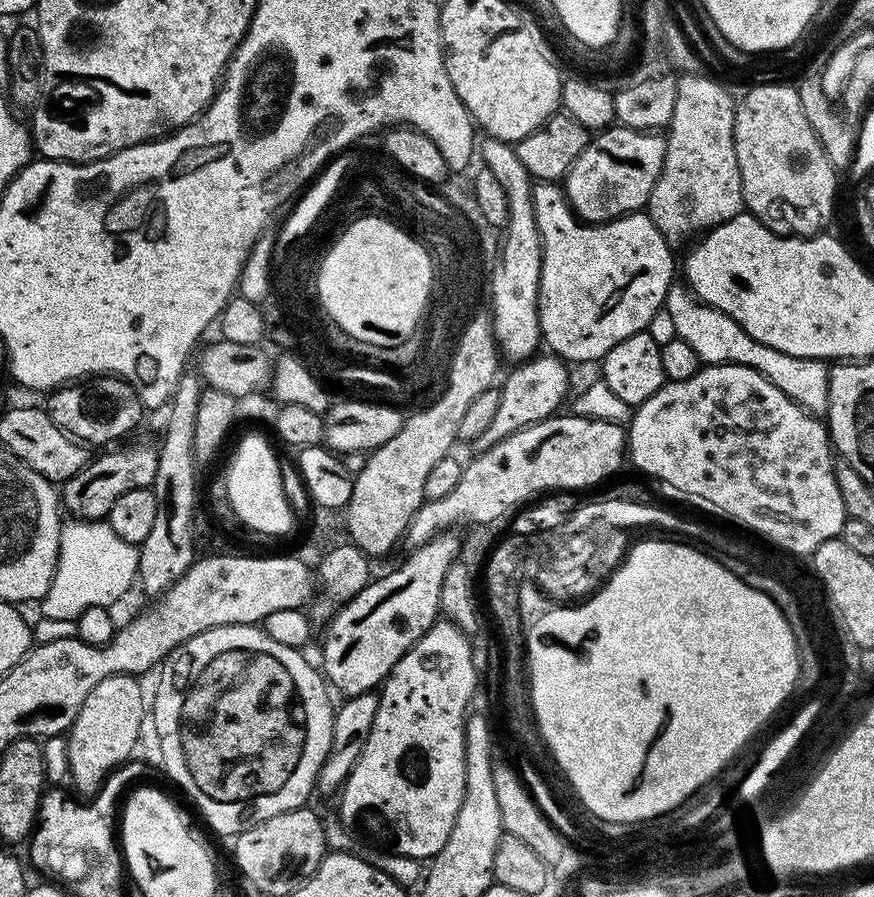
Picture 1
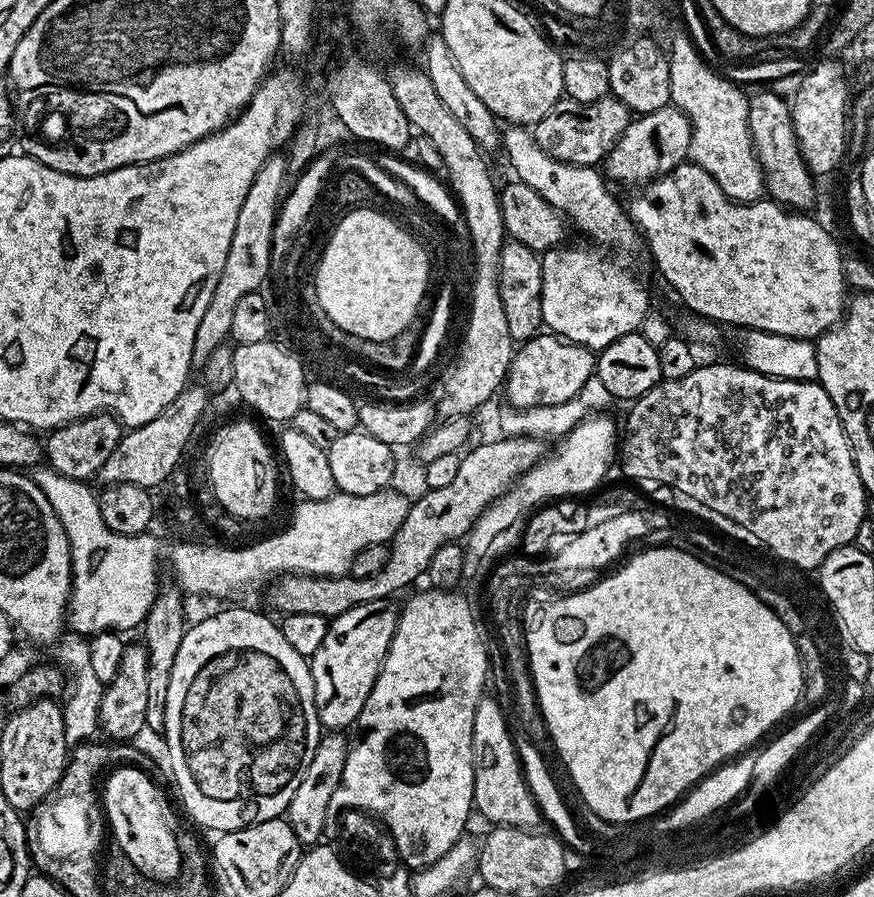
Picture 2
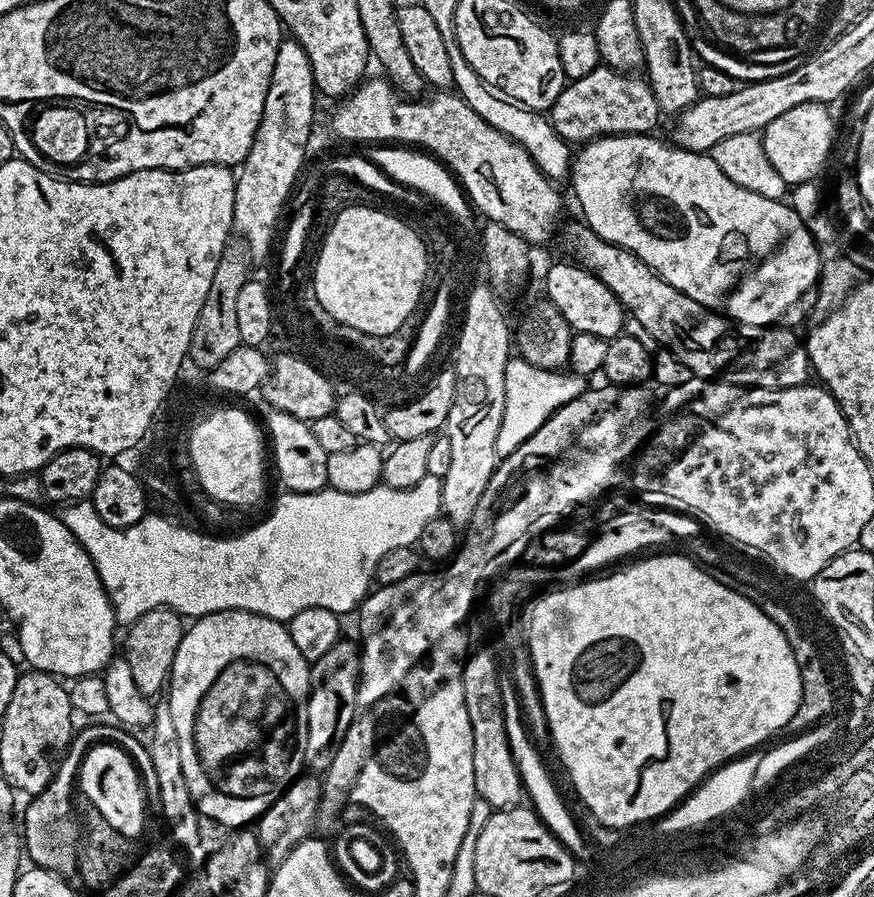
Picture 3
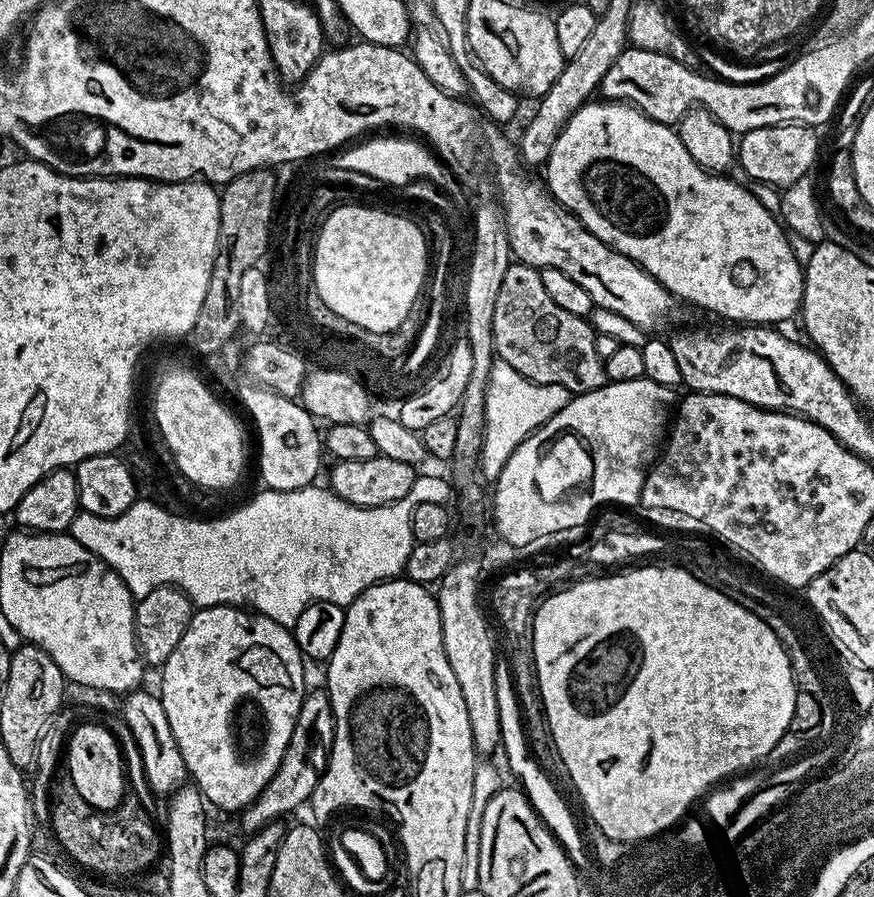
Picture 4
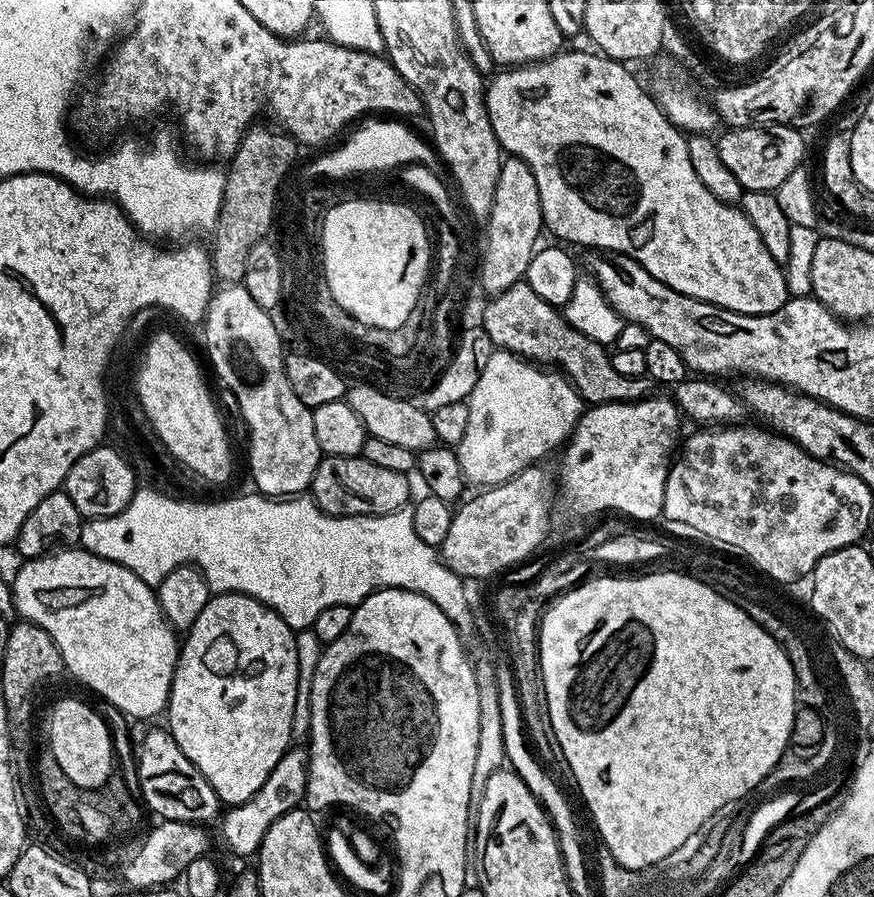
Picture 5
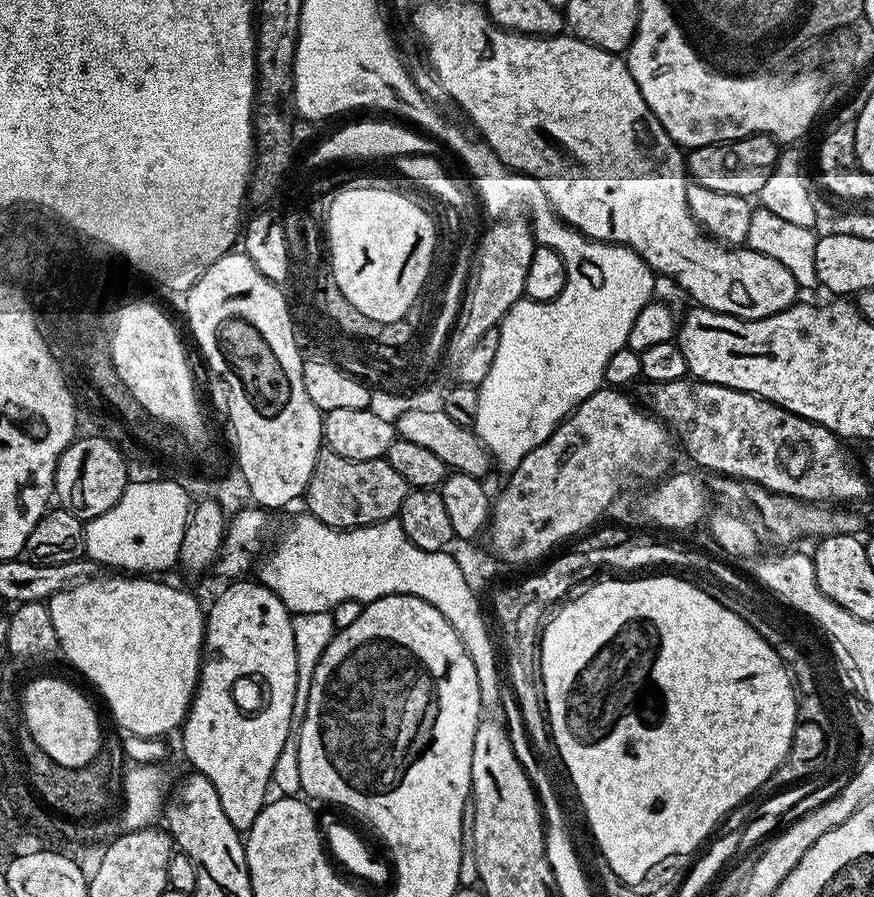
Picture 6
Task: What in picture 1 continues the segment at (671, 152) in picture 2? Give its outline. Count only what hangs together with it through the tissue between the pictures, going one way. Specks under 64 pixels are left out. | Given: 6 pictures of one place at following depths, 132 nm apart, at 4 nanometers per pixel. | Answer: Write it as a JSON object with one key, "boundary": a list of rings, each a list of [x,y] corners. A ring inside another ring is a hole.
{"boundary":[[[623,126],[597,131],[574,158],[562,181],[564,195],[572,211],[590,224],[605,224],[629,212],[639,212],[650,198],[654,184],[662,174],[667,142],[659,131],[639,132]]]}

